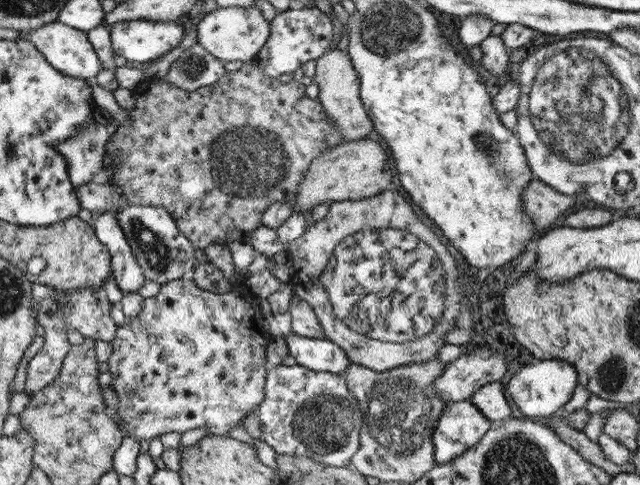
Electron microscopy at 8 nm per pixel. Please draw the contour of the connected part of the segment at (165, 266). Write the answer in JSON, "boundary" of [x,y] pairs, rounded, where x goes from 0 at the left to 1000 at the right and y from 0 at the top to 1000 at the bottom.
{"boundary":[[[195,423],[183,441],[183,464],[189,468],[211,540],[227,573],[253,588],[255,584],[294,569],[311,526],[292,489],[277,472],[270,447],[252,427]]]}

